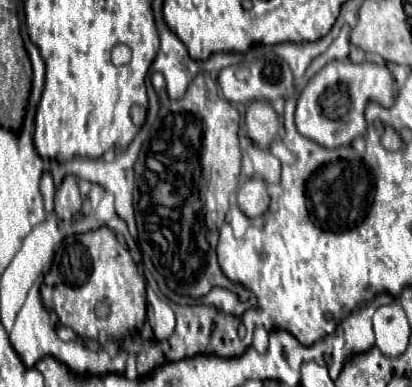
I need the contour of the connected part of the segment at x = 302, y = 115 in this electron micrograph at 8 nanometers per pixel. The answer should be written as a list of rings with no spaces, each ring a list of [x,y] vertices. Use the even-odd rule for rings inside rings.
[[[331,61],[327,63],[301,91],[295,111],[297,131],[313,139],[315,143],[335,149],[349,145],[355,137],[365,135],[365,107],[369,101],[381,107],[391,107],[395,101],[395,79],[385,65],[375,63],[351,63],[351,61]]]

